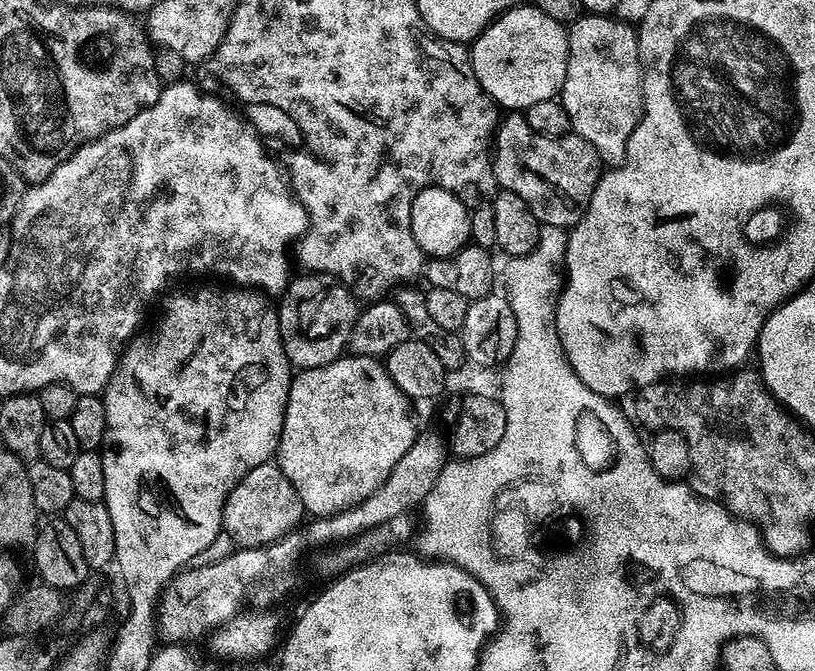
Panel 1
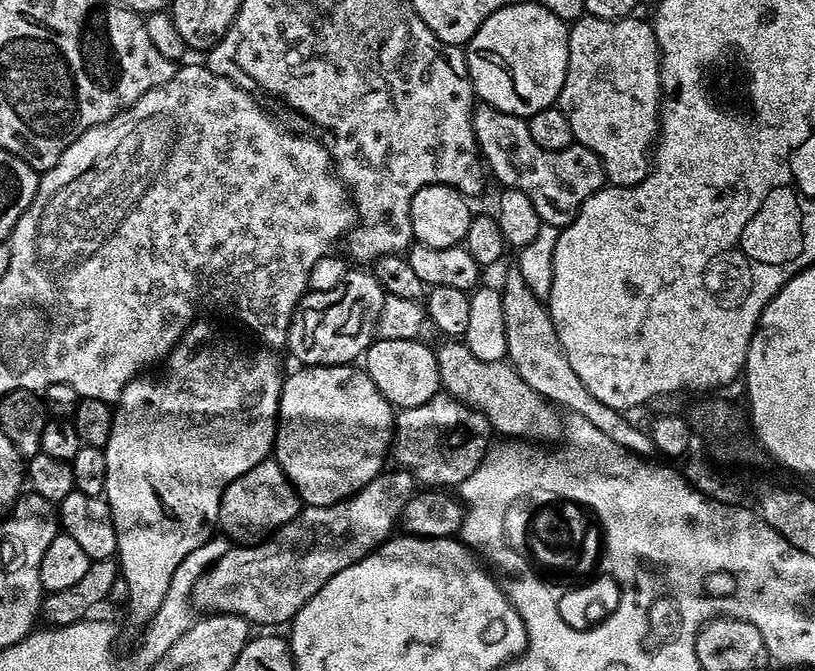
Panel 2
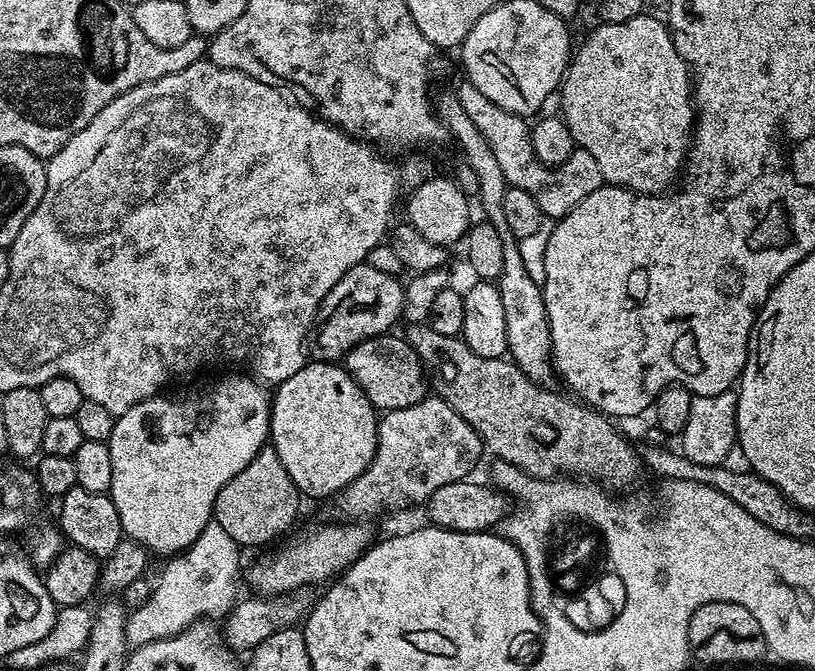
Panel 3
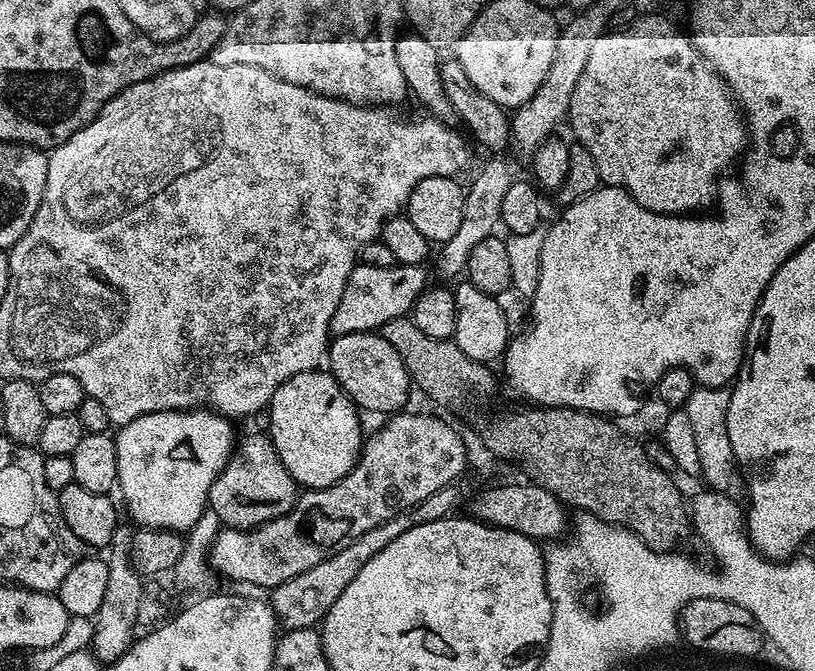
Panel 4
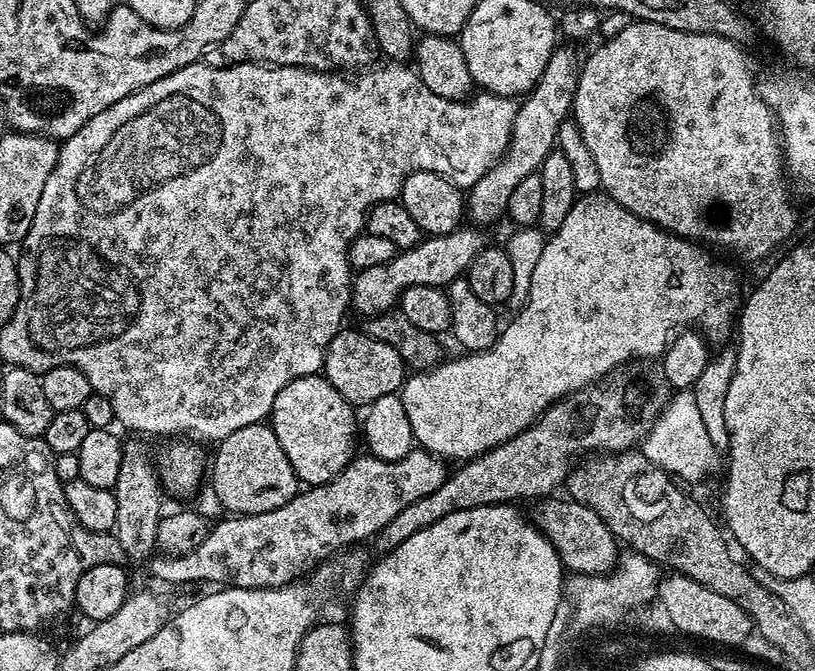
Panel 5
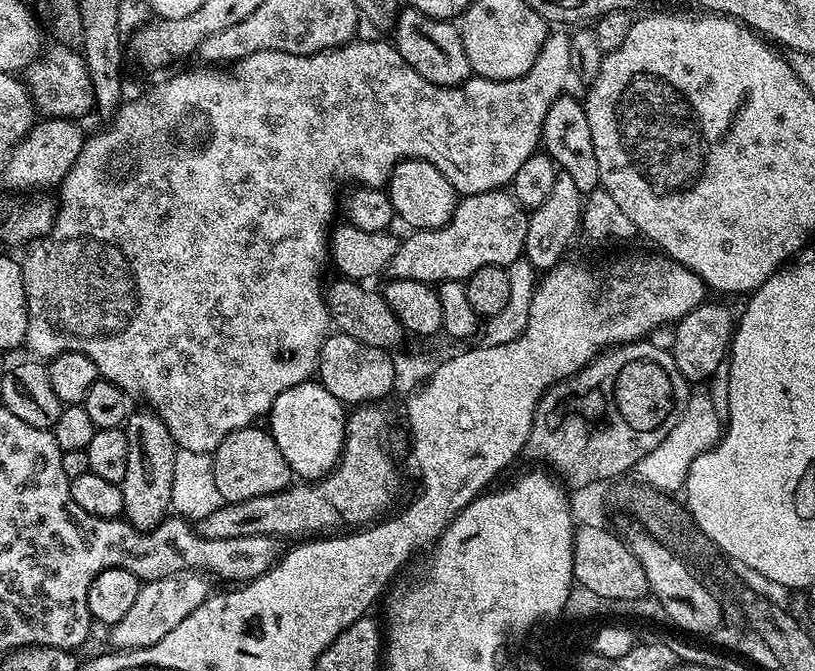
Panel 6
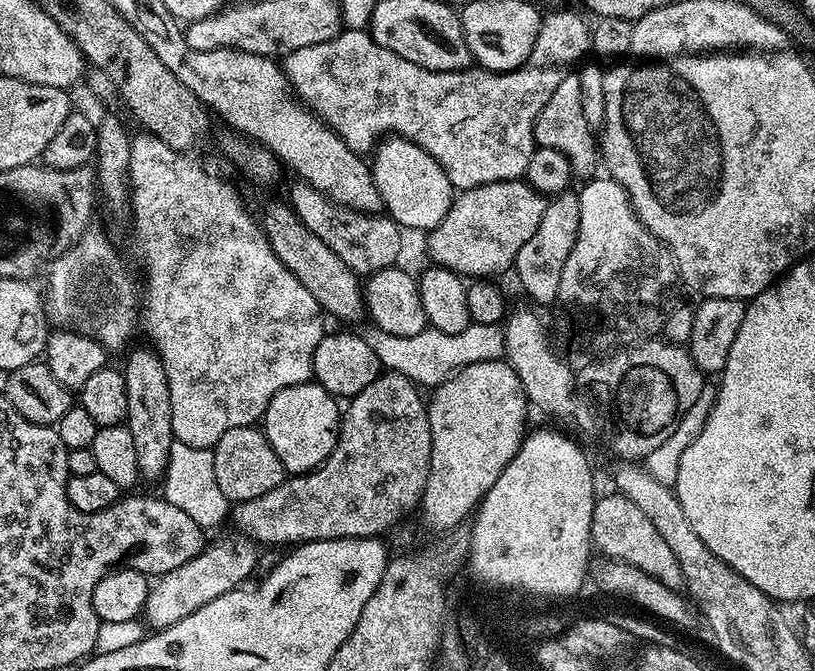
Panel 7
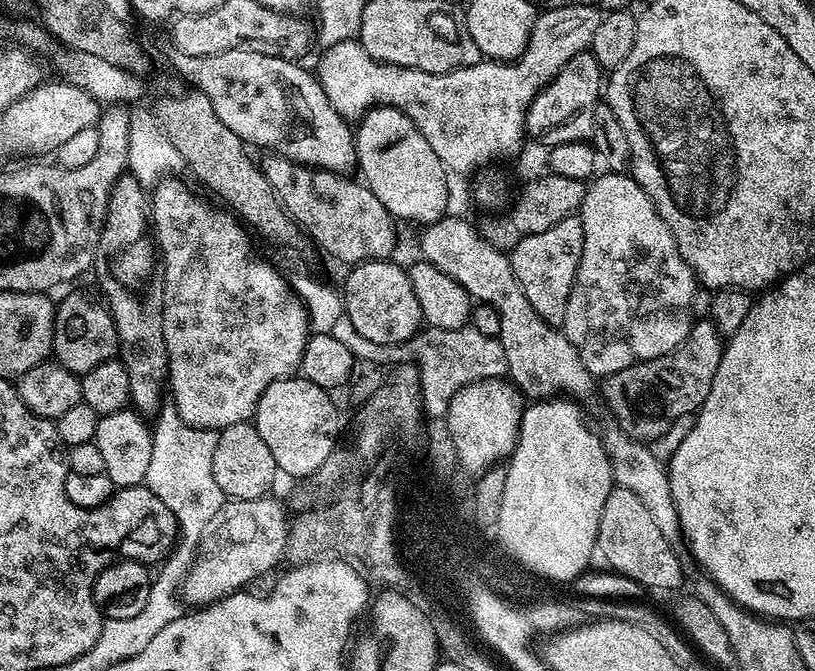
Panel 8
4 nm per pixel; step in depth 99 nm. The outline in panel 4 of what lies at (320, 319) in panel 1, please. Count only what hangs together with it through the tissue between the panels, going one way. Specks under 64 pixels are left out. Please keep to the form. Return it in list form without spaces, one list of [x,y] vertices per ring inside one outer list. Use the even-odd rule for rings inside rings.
[[[363,262],[357,263],[342,290],[342,298],[338,298],[338,310],[334,310],[331,335],[337,337],[355,332],[375,332],[394,318],[408,316],[414,302],[429,283],[424,270],[419,264],[370,266]]]

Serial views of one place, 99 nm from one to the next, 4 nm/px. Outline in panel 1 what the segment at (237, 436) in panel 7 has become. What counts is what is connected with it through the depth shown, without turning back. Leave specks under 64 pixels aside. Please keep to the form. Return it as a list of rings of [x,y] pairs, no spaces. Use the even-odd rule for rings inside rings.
[[[269,462],[254,466],[254,470],[246,473],[234,486],[234,490],[230,490],[224,503],[222,528],[232,539],[233,545],[241,548],[262,548],[289,535],[305,516],[302,498],[298,498],[298,490],[290,486],[290,478],[282,474],[279,464]]]

